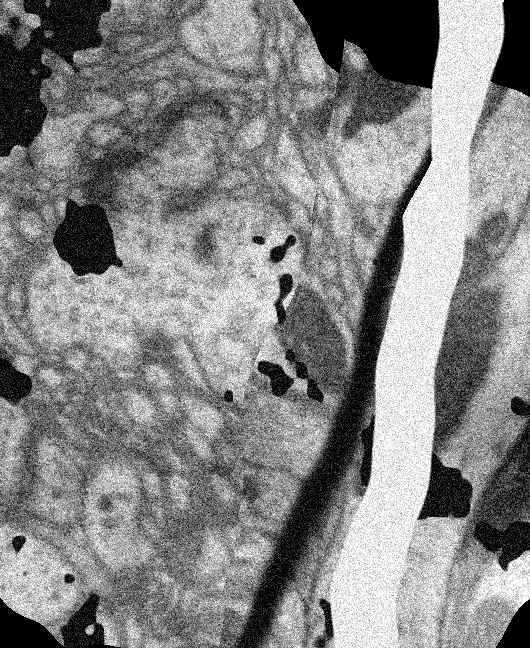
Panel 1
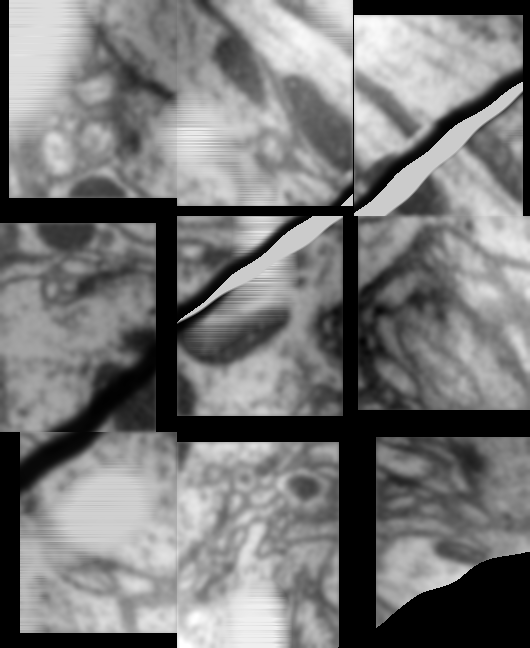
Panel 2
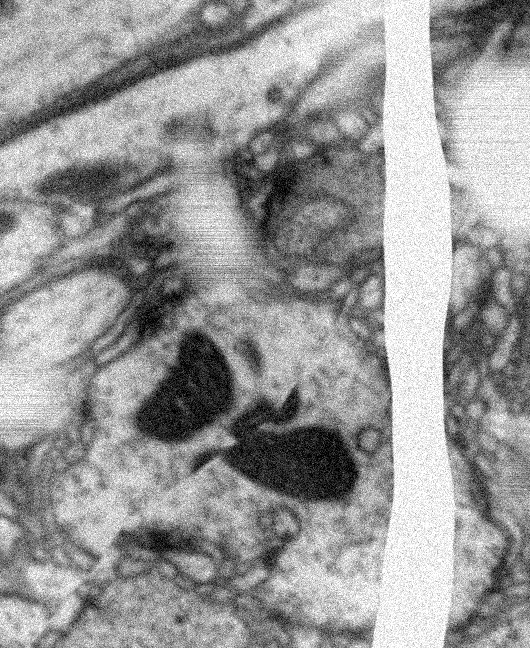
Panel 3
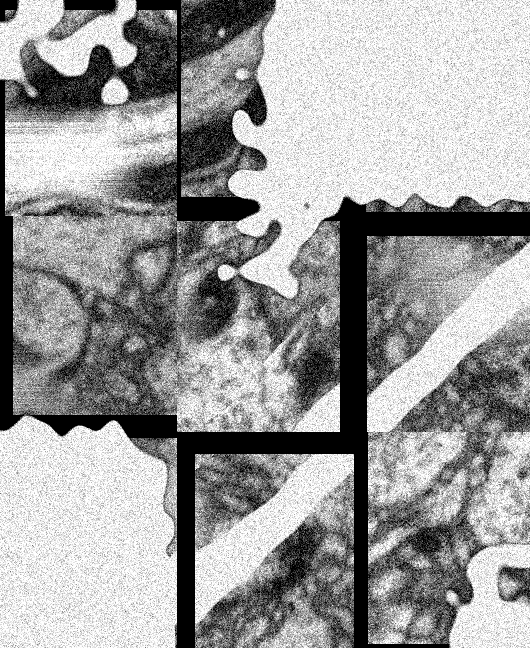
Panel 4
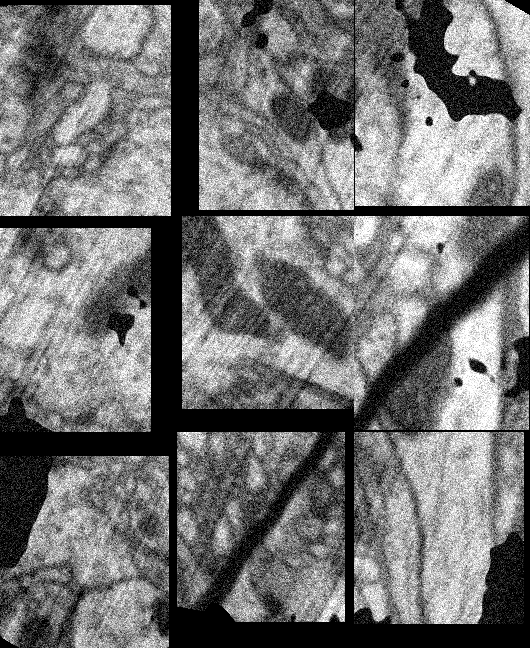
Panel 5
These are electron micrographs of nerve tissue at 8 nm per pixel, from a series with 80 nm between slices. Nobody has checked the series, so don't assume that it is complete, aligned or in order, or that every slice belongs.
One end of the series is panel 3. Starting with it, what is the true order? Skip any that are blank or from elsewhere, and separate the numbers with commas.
3, 2, 5, 1, 4

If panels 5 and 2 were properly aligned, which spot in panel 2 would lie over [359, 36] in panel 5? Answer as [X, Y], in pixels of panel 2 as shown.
[86, 58]

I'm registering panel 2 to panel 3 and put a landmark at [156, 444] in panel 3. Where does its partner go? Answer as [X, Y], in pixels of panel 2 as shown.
[103, 346]

